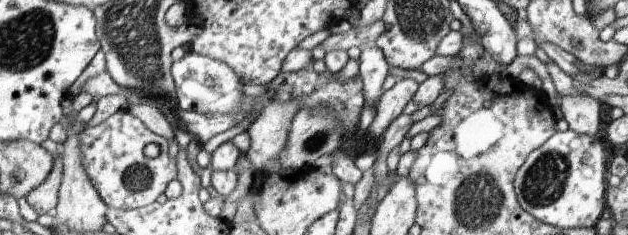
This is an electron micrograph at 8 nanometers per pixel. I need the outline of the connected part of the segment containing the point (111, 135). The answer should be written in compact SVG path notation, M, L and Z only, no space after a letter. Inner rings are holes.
M126 109L115 113L97 126L87 125L79 138L82 139L86 173L89 175L90 181L94 183L103 202L112 209L133 210L158 202L159 197L163 197L163 194L167 192L171 181L178 177L176 160L169 155L169 141L147 129L140 119L130 115ZM151 143L155 143L161 148L161 154L155 159L147 158L144 153L145 147Z

